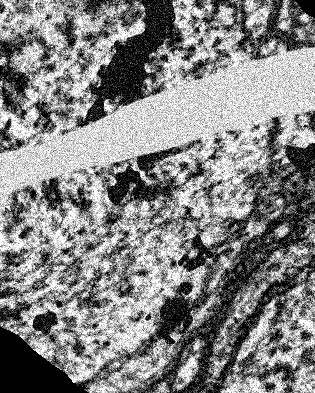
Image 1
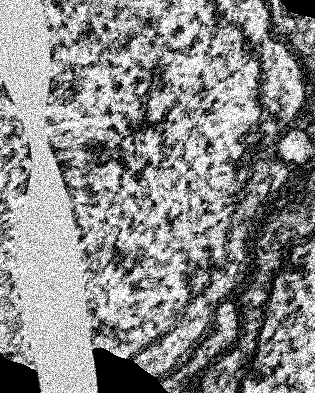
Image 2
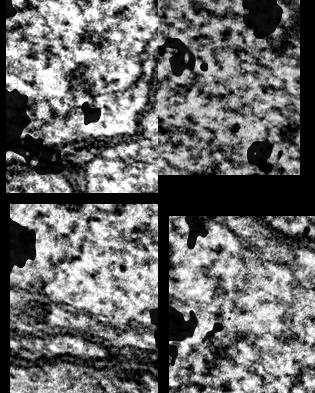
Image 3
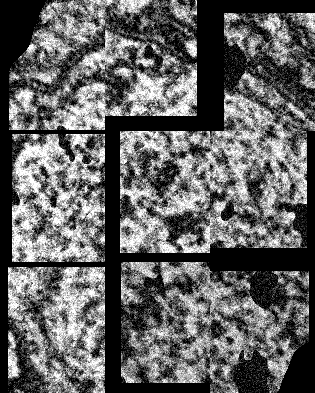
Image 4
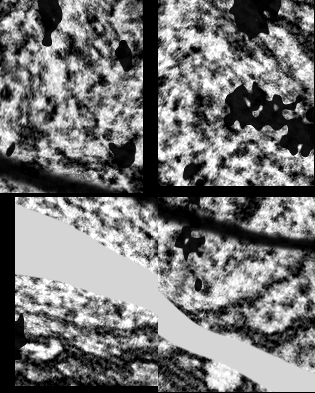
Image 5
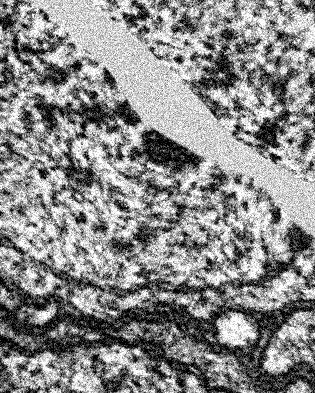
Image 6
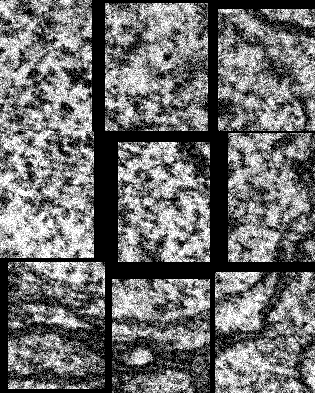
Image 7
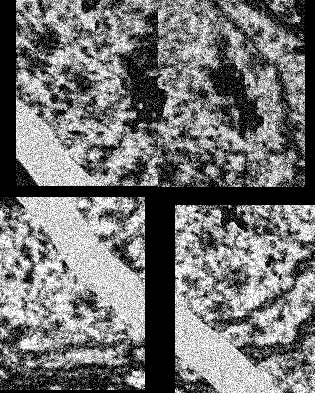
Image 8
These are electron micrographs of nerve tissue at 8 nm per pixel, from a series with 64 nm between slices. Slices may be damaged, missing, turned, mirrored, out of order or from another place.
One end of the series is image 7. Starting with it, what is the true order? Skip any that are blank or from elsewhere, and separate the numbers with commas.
7, 3, 4, 8, 1, 2, 5, 6

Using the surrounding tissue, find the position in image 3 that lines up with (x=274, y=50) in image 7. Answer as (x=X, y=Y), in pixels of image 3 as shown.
(x=299, y=275)

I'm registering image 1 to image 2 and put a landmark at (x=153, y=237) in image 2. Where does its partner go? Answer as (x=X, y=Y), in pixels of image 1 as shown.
(x=136, y=262)

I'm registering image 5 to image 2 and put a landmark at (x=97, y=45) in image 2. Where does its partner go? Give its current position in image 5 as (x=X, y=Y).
(x=256, y=137)

